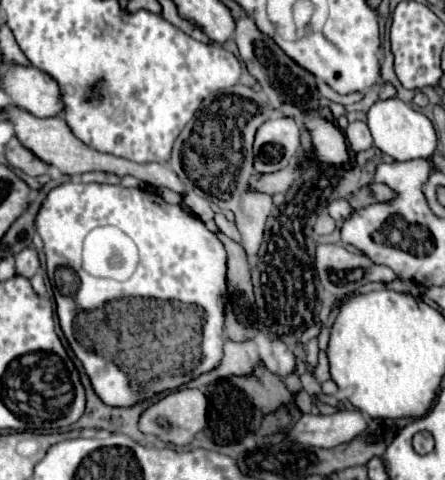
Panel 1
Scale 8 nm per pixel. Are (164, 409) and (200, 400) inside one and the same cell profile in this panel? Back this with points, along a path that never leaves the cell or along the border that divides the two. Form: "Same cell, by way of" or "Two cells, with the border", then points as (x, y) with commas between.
Same cell, by way of (182, 405)

